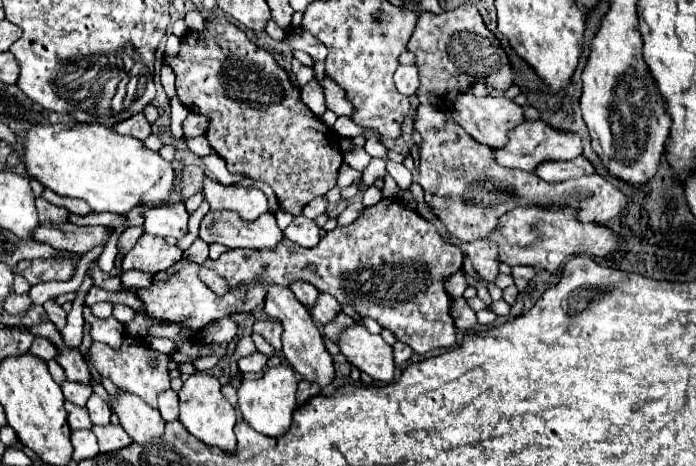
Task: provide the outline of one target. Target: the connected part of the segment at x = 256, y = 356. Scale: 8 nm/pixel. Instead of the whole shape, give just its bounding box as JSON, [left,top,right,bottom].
[239,353,267,373]

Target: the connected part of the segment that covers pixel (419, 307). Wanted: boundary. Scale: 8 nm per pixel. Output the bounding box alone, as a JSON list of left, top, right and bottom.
[123,199,463,355]

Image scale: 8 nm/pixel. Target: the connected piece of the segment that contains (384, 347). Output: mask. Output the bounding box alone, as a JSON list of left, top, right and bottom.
[337,323,393,383]

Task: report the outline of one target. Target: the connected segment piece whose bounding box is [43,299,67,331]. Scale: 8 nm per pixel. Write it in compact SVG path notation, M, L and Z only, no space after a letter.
M51 299L51 301L47 301L45 305L45 311L47 311L47 317L49 317L49 321L61 331L65 325L67 325L67 313L55 303L55 299Z

